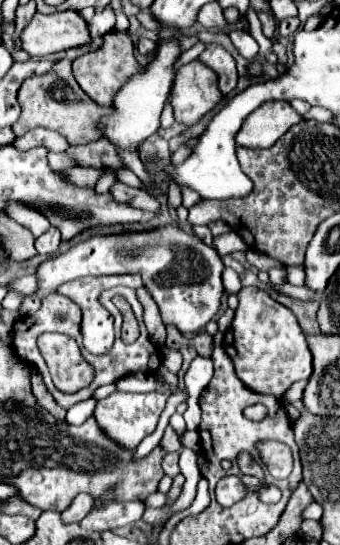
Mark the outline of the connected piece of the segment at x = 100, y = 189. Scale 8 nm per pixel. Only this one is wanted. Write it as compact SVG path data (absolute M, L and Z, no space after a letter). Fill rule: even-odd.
M112 171L104 173L104 175L100 177L100 181L96 183L96 187L94 187L96 195L104 195L104 193L108 193L108 189L112 187L112 183L114 183L114 181L116 181L116 177L114 177L114 173L112 173Z

